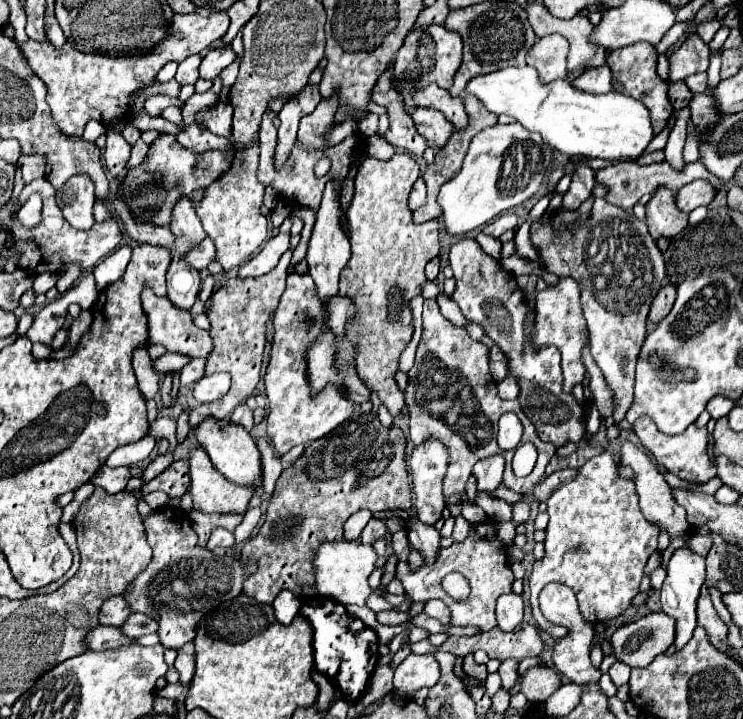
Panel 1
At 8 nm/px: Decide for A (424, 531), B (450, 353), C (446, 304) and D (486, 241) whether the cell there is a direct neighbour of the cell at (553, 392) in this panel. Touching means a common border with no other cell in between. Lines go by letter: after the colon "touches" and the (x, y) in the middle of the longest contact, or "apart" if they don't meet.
A: apart
B: touches (534, 426)
C: touches (459, 308)
D: touches (485, 251)

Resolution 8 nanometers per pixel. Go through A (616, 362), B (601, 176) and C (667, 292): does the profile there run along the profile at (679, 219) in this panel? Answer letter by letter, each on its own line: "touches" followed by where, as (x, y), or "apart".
A: touches (649, 231)
B: touches (666, 187)
C: apart

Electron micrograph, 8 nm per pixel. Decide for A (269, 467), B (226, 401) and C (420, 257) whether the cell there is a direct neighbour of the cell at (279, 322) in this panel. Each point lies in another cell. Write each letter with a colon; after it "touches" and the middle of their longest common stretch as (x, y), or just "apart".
A: touches (272, 445)
B: touches (280, 297)
C: touches (346, 325)

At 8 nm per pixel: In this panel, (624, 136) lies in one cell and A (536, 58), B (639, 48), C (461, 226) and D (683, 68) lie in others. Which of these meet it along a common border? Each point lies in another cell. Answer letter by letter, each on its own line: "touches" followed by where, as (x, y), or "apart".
A: touches (539, 77)
B: touches (644, 105)
C: touches (535, 132)
D: apart

